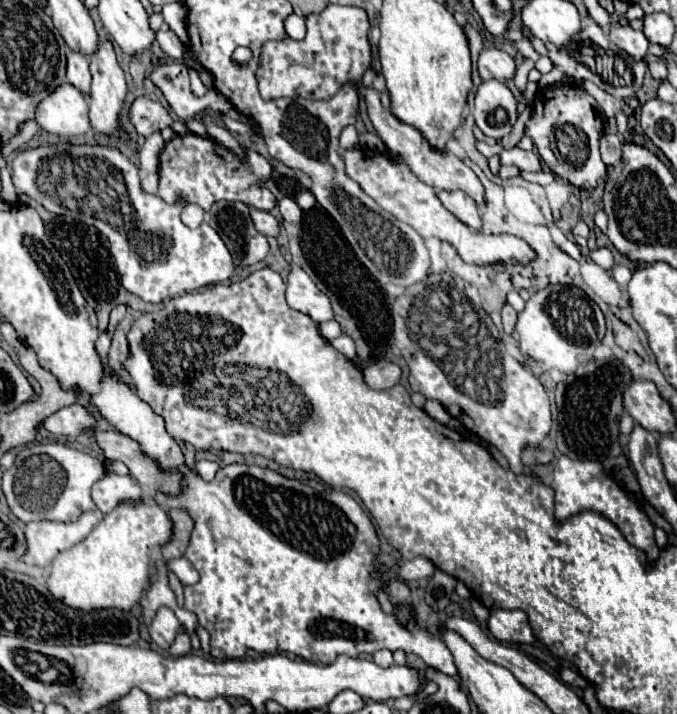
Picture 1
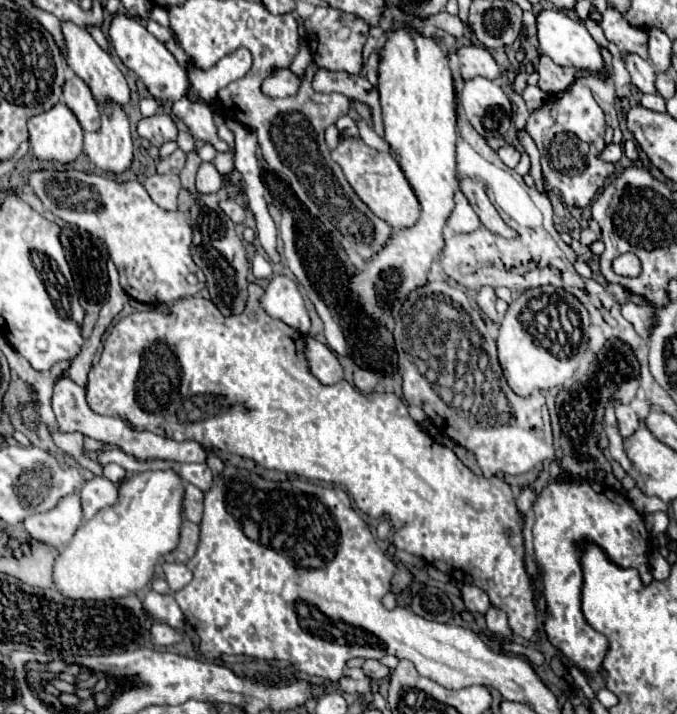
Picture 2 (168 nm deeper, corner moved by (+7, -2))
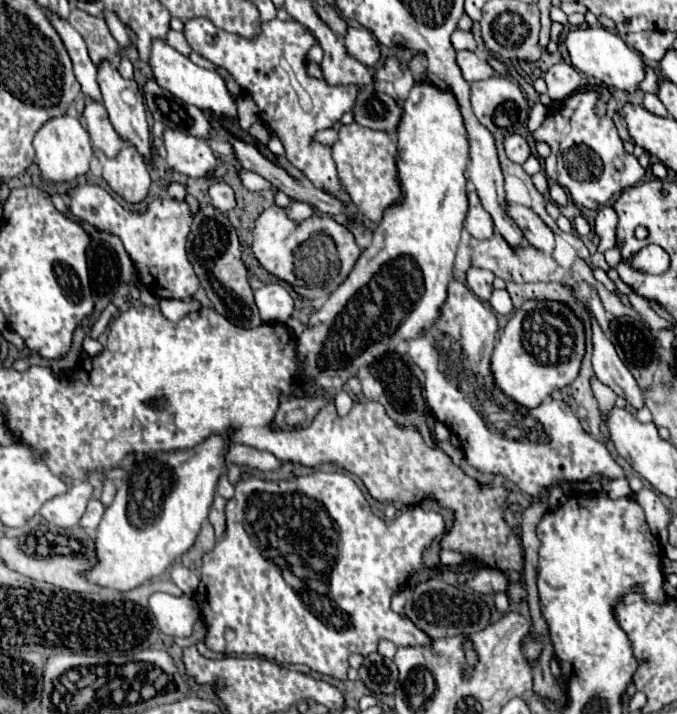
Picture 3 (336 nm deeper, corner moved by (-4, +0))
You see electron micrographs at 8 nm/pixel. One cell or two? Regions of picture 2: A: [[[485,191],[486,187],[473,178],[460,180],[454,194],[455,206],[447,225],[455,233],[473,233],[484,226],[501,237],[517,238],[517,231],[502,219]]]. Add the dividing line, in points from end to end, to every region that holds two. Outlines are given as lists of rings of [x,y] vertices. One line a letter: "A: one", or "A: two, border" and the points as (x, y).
A: two, border (458, 190), (468, 200), (482, 225)

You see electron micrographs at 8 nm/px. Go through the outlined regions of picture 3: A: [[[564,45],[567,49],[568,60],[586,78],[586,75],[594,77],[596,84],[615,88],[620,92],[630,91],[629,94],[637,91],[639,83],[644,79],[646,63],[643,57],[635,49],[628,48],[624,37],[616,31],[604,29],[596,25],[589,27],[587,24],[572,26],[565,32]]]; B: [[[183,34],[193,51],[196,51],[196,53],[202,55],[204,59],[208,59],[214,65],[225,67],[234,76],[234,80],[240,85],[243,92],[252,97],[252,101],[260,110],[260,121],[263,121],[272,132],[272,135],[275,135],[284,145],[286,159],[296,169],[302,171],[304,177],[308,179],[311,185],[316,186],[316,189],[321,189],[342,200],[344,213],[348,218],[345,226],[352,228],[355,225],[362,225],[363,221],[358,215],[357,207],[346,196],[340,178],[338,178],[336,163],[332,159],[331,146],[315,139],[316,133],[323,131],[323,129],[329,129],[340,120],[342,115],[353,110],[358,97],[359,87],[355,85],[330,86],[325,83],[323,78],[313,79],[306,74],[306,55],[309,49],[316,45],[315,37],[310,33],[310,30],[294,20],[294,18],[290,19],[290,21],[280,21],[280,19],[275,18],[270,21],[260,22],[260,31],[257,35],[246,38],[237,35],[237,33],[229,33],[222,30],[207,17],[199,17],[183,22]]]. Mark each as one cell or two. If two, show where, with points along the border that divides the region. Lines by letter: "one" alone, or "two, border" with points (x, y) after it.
A: one
B: one

